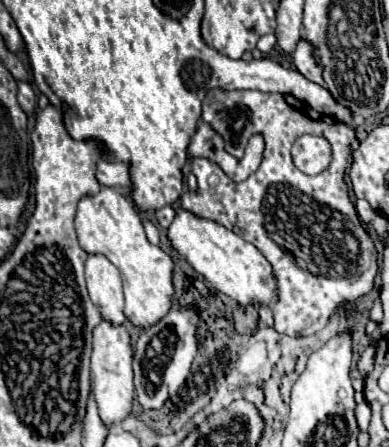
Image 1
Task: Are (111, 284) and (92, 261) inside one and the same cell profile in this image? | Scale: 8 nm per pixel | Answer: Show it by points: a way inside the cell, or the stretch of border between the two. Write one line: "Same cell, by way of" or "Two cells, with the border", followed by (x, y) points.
Same cell, by way of (105, 271)

